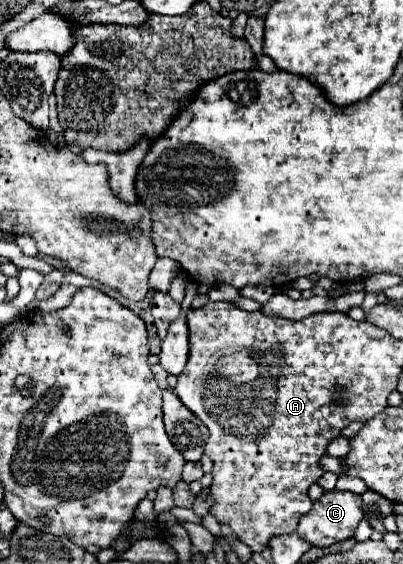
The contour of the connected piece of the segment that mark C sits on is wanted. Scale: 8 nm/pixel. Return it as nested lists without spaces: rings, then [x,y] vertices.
[[[332,490],[332,492],[324,492],[318,500],[314,500],[312,510],[300,518],[296,534],[300,534],[300,538],[304,538],[314,546],[332,546],[336,542],[352,538],[362,518],[364,518],[364,510],[362,510],[362,498],[358,494]]]

